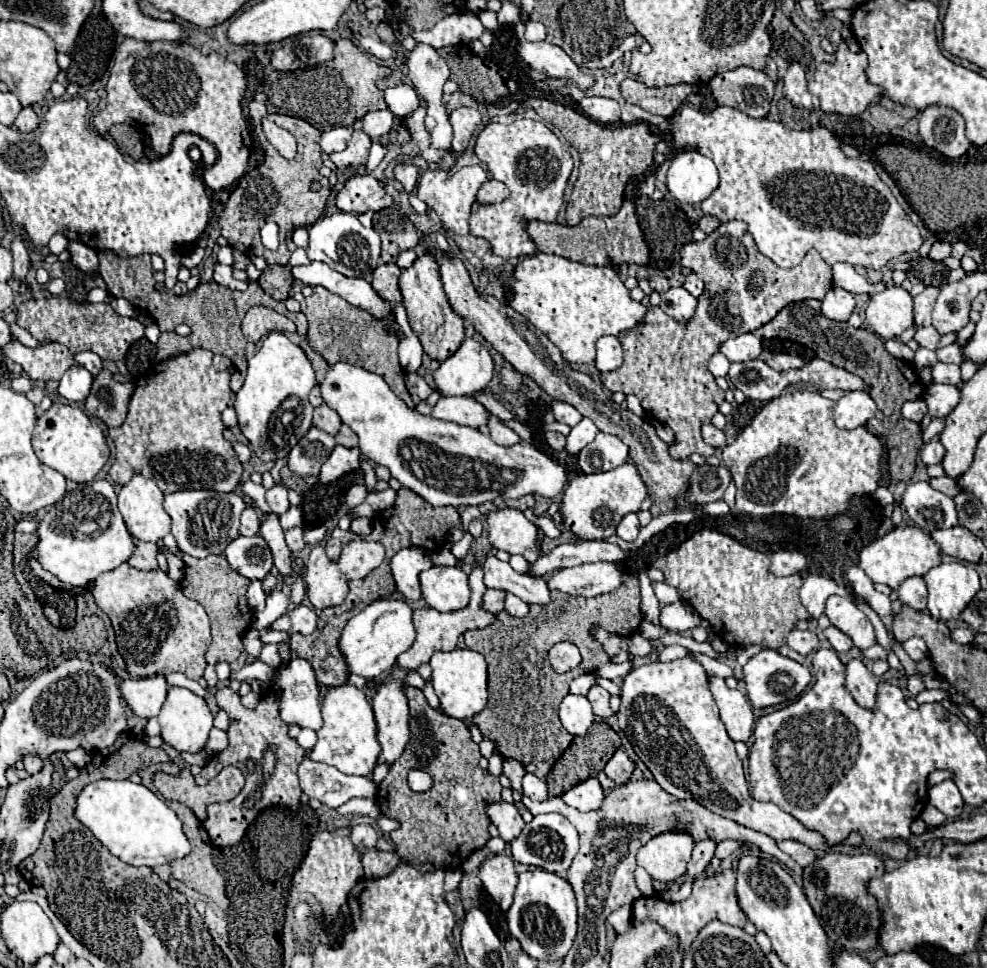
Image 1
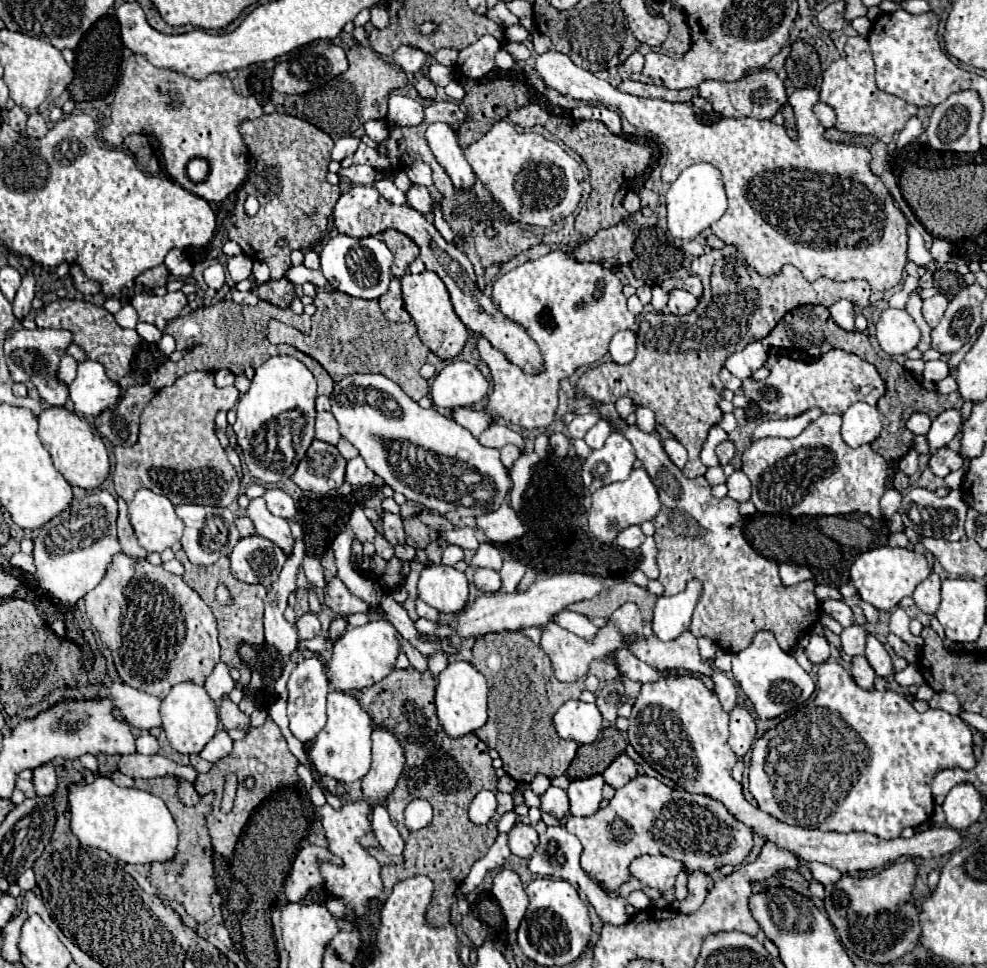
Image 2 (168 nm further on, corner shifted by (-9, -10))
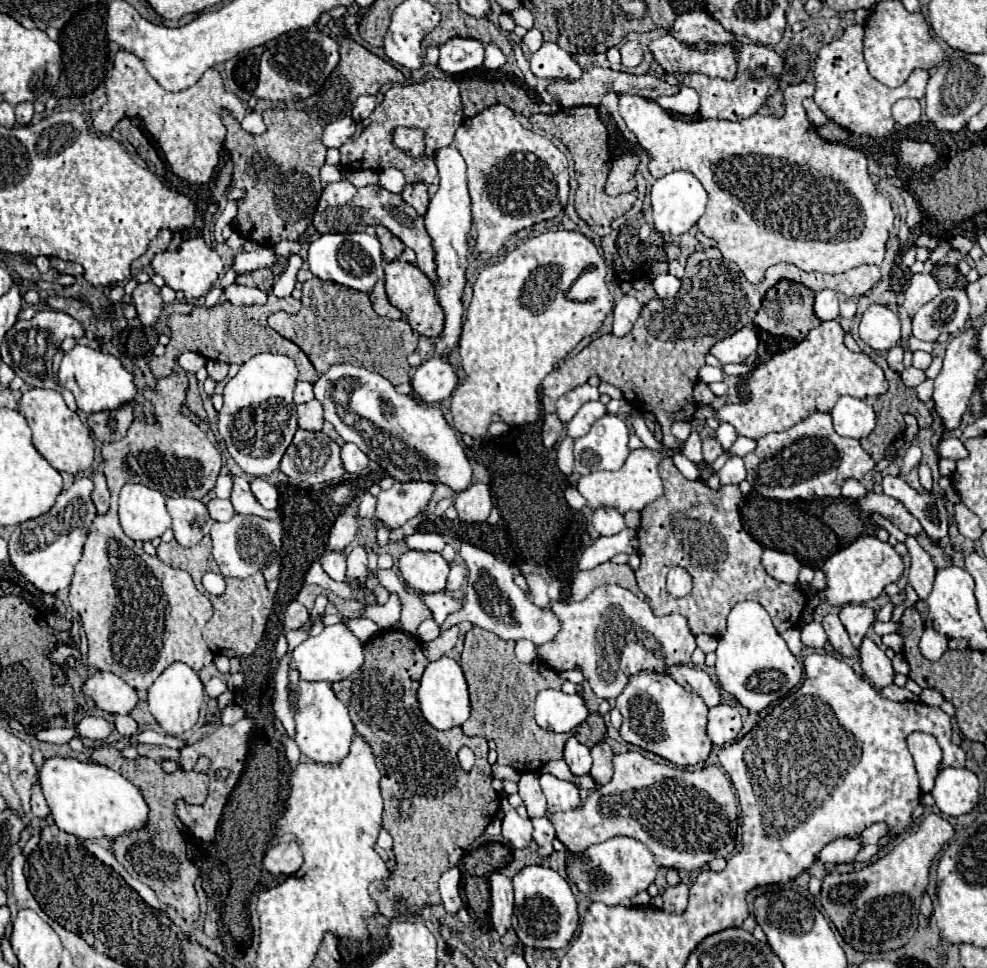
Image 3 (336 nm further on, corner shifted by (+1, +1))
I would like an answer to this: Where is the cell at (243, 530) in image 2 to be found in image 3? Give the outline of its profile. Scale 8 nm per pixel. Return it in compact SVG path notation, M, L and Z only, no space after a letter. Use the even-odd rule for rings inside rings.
M213 497L211 501L207 501L207 511L209 511L209 515L211 515L213 521L229 521L233 517L233 513L235 513L229 499L221 501L217 497Z

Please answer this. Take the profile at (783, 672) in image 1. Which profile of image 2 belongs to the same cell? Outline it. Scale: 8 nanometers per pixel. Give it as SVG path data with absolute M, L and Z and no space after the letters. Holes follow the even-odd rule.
M759 632L749 648L731 654L731 658L733 676L747 694L747 698L753 702L753 708L761 720L769 720L783 712L793 710L795 706L807 702L815 690L815 682L811 680L811 676L795 662L791 654L779 648L771 632Z

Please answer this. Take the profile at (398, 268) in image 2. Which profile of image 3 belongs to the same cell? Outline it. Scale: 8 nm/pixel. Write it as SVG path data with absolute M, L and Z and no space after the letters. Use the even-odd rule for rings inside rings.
M377 227L377 237L379 237L379 241L381 241L381 251L383 251L383 257L385 257L387 263L389 263L389 261L395 261L395 259L403 253L405 245L403 245L401 239L397 239L389 229Z

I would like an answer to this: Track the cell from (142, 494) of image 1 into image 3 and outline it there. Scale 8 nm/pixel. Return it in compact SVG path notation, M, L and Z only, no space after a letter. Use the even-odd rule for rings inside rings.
M125 485L119 495L119 523L133 541L153 541L171 527L165 497L145 485Z

